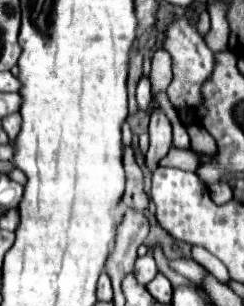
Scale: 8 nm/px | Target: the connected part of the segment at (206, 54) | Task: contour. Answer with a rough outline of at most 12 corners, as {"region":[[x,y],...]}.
{"region":[[183,18],[163,44],[173,58],[171,104],[203,106],[215,52]]}

